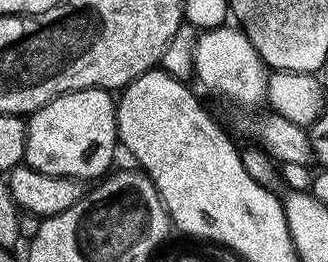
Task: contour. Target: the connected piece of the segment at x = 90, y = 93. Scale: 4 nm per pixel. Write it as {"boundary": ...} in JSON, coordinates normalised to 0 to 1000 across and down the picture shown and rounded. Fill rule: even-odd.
{"boundary":[[[262,332],[177,363],[131,408],[98,424],[82,454],[82,534],[70,603],[79,634],[125,660],[213,683],[290,691],[341,649],[363,496],[351,458],[351,397],[335,344]]]}

